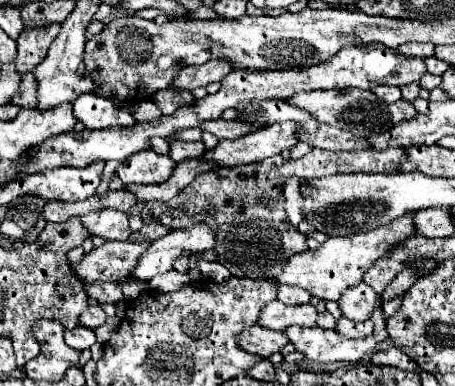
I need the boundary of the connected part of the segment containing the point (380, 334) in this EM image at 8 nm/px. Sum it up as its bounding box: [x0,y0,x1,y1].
[371,306,388,342]

